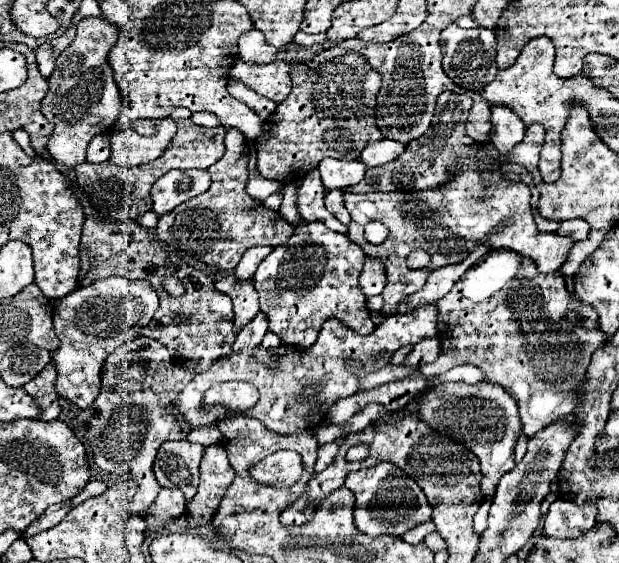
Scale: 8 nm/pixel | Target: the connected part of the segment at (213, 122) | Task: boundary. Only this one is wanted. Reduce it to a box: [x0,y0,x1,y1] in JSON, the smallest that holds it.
[191,112,219,128]

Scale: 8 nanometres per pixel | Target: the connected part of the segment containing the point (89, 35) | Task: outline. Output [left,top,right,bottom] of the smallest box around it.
[41,16,127,166]

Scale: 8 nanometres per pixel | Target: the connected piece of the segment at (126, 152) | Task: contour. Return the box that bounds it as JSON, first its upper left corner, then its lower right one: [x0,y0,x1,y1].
[111,118,175,168]

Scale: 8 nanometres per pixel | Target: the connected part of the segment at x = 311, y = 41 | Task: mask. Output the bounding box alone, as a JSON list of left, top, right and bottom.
[295,32,327,46]

